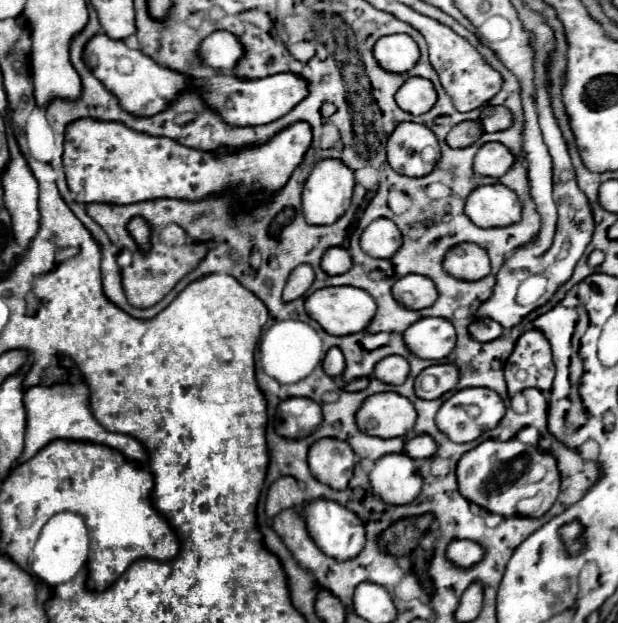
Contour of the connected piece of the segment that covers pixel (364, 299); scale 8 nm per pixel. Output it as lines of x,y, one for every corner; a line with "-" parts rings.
338,286
338,288
322,288
316,290
308,300
306,300
306,310
308,314
332,336
346,336
346,334
356,334
362,332
370,320
376,314
376,302
374,298
354,286

